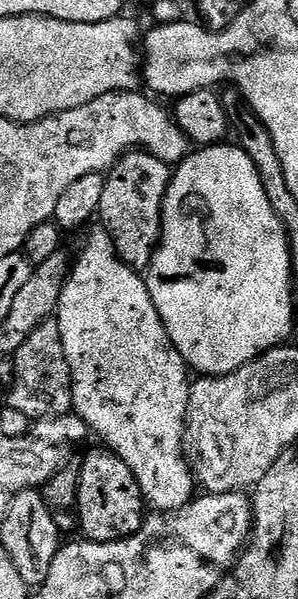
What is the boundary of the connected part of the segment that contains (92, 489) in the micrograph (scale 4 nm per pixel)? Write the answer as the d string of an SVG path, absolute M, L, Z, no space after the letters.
M101 448L94 450L87 458L81 459L82 471L80 472L80 488L78 489L78 505L76 515L82 525L81 537L87 542L118 542L122 538L131 538L144 521L144 499L140 492L140 484L136 484L136 476L132 476L132 468L120 460L113 450Z

